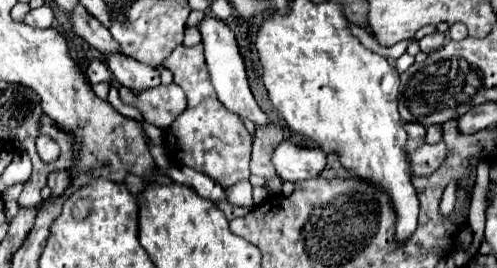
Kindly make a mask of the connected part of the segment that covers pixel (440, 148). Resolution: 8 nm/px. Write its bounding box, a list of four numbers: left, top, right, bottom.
[410,143,446,175]

